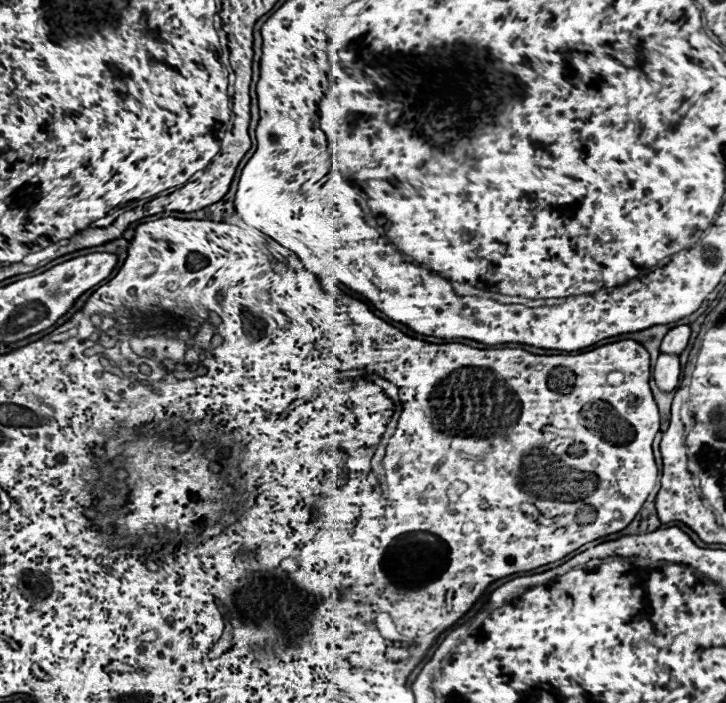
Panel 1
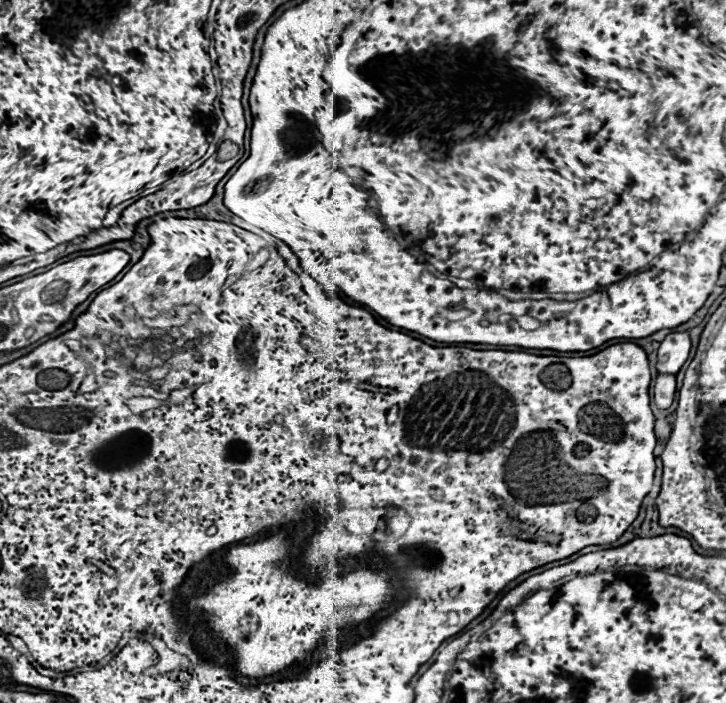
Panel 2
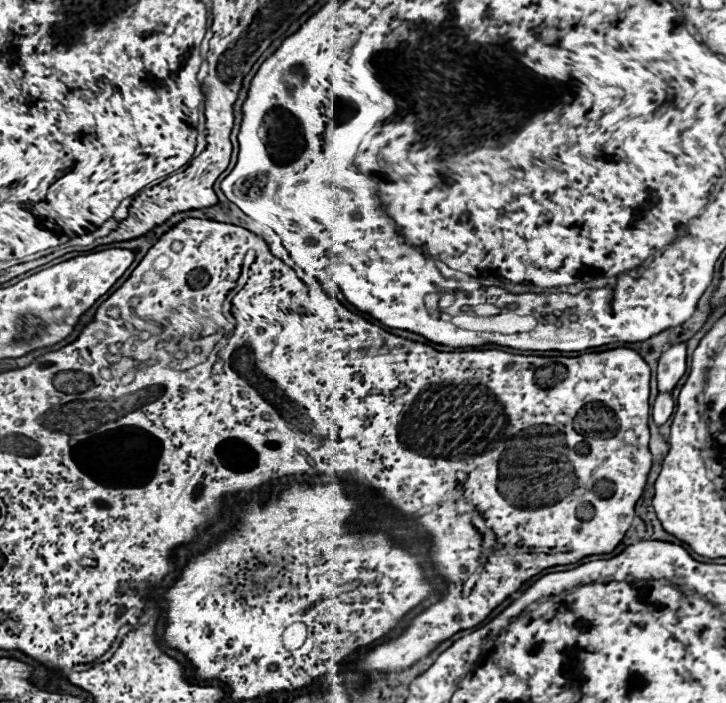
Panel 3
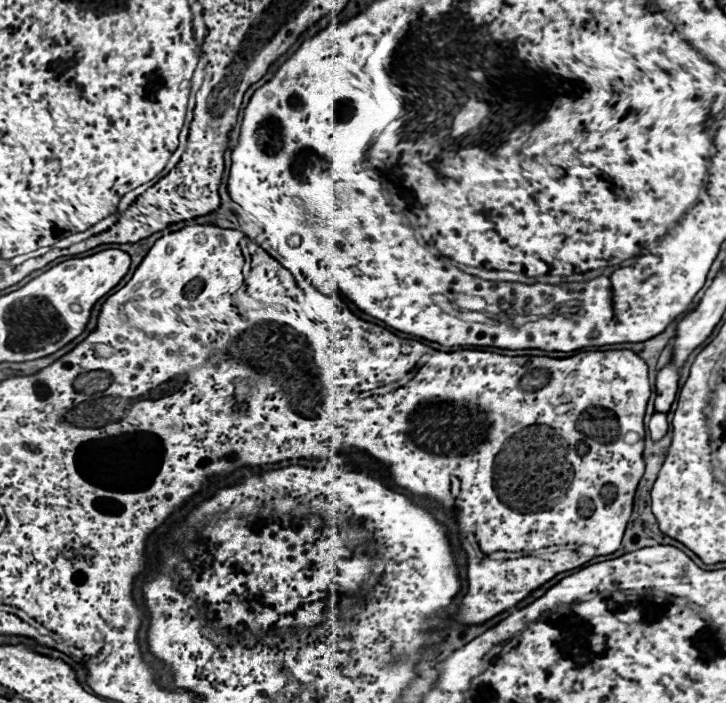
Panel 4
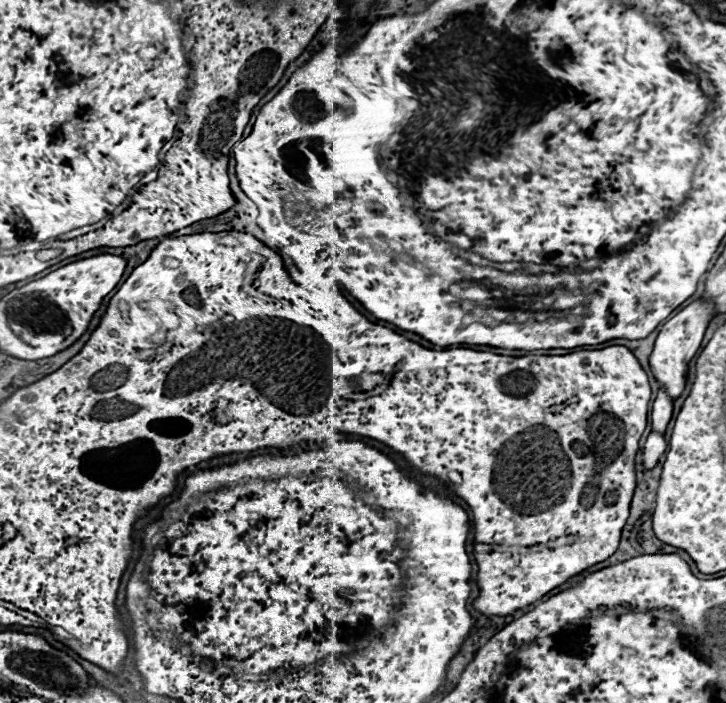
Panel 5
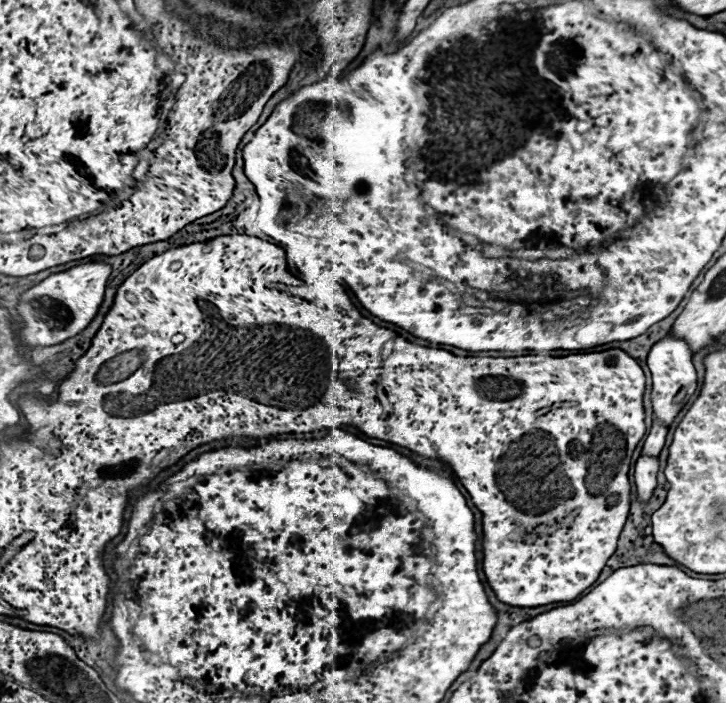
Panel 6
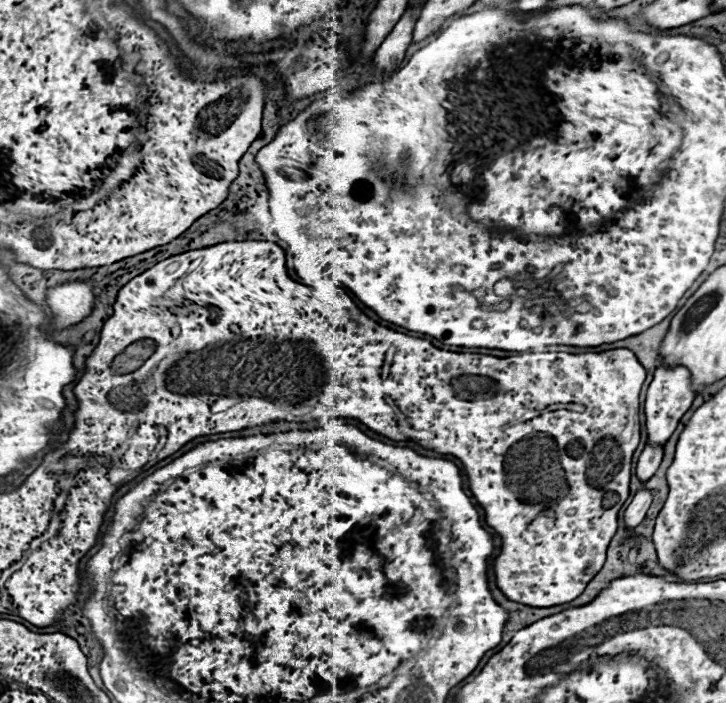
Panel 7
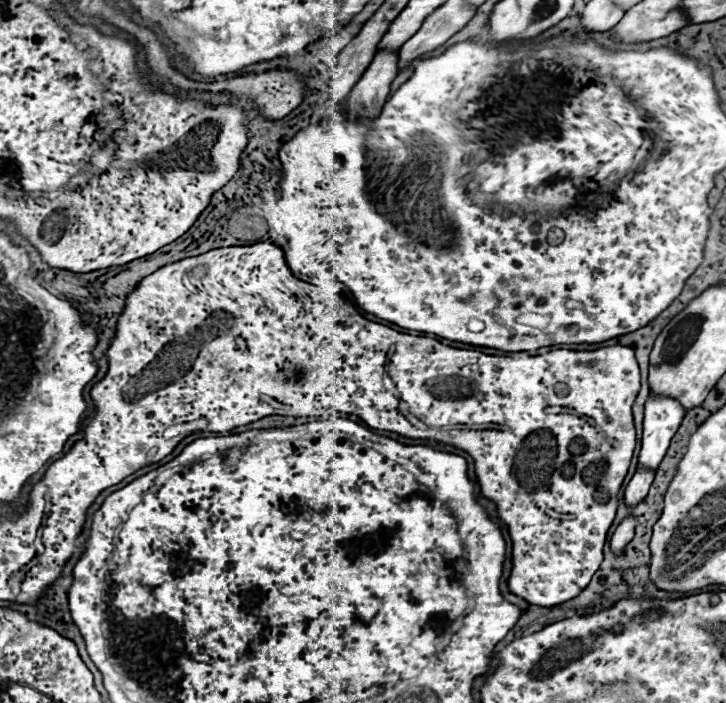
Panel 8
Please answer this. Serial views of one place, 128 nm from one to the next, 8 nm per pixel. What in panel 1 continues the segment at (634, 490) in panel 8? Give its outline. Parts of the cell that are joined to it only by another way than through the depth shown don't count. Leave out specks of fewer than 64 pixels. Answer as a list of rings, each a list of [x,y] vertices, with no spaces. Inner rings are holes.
[[[682,324],[682,326],[676,326],[672,328],[664,342],[662,342],[662,352],[666,354],[682,354],[682,350],[688,346],[688,340],[690,340],[690,326],[688,324]]]

